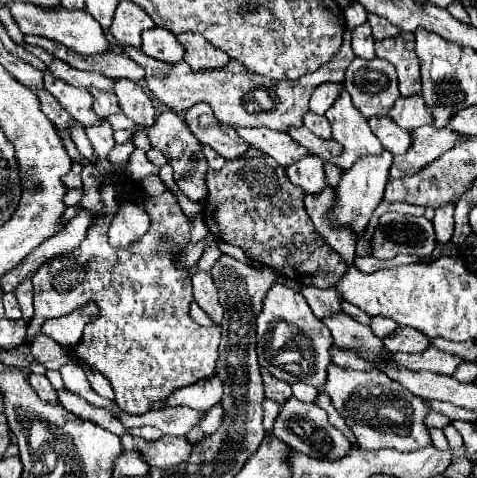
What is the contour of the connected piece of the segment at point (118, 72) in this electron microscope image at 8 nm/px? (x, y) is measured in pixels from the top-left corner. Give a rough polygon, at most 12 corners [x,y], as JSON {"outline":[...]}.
{"outline":[[25,36],[77,70],[143,82],[145,70],[123,54],[81,56],[53,40]]}

